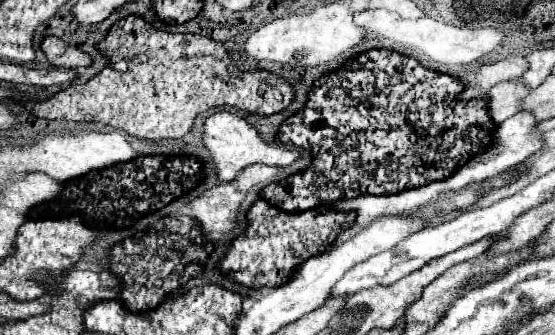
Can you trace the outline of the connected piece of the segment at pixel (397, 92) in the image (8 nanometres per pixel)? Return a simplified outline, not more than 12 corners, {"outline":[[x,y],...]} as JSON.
{"outline":[[368,50],[314,82],[282,144],[286,212],[450,176],[494,122],[456,78]]}

